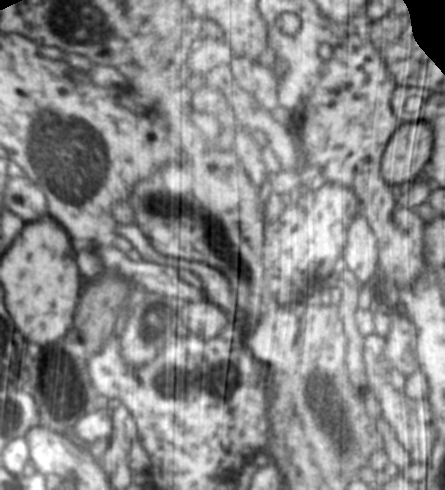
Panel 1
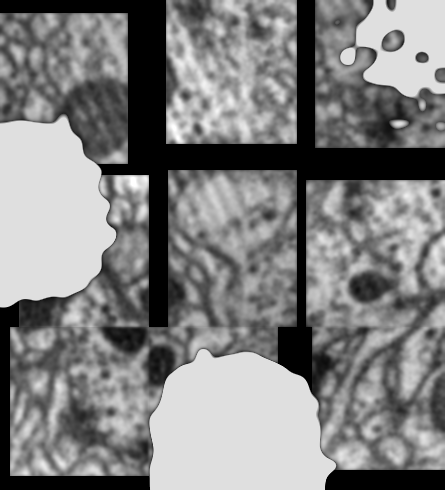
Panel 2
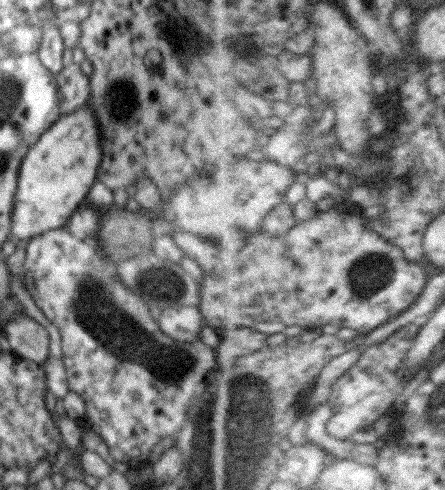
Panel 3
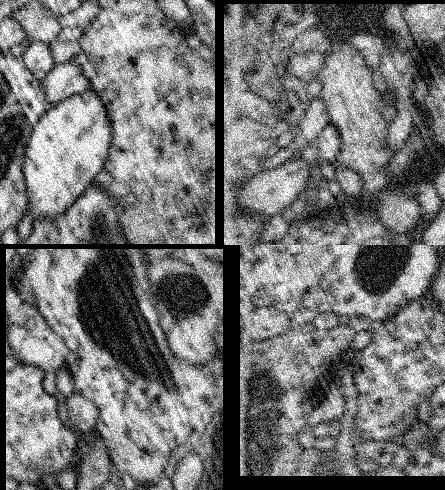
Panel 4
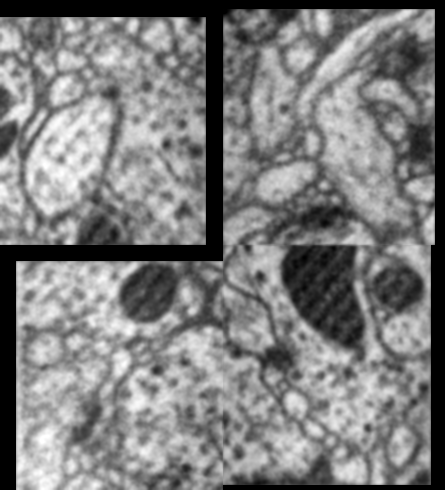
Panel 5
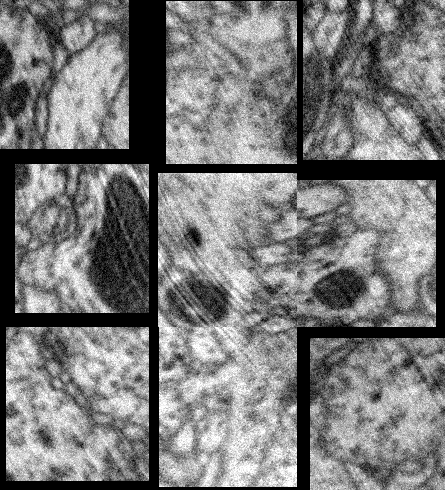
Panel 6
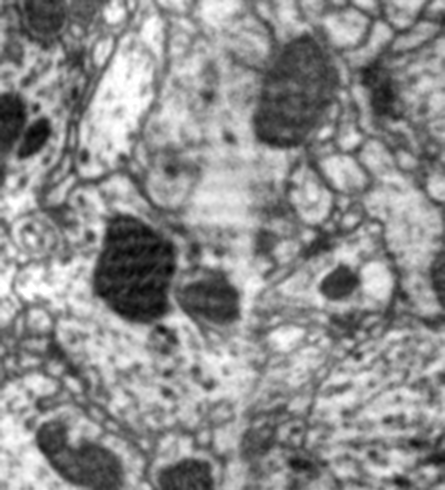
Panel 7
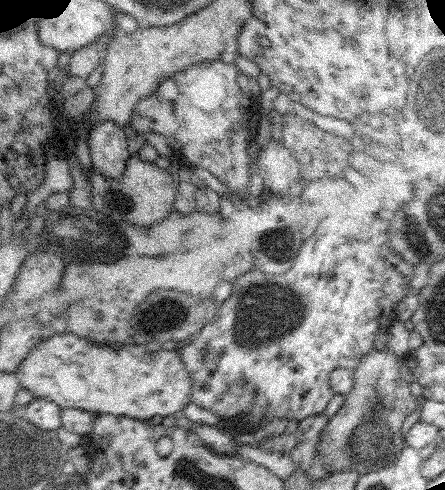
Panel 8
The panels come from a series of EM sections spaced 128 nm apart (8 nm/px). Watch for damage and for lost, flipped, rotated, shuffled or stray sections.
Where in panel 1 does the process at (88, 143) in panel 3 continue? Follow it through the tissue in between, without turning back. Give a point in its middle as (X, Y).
(41, 285)

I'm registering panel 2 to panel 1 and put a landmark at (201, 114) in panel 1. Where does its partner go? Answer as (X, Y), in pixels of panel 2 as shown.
(264, 98)

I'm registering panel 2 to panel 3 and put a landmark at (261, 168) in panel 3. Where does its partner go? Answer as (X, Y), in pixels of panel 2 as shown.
(280, 177)

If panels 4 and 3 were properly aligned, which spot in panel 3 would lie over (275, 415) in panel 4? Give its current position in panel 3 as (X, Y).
(253, 424)

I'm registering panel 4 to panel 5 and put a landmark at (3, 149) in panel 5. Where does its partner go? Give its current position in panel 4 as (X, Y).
(11, 130)

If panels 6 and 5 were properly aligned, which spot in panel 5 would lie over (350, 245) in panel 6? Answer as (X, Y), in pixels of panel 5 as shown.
(341, 235)

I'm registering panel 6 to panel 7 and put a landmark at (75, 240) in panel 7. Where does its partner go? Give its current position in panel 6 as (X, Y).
(88, 220)

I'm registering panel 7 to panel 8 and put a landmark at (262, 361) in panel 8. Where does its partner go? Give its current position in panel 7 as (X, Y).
(97, 247)

